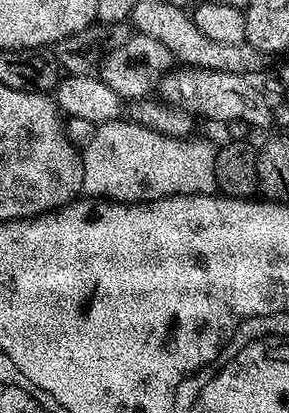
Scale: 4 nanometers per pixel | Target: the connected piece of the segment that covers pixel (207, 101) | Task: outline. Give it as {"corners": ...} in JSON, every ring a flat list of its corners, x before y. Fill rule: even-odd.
{"corners":[[180,69,162,83,161,94,166,101,188,110,200,119,212,118,215,122,245,122,248,127,267,126,271,122,272,103,258,85,254,86,250,77,230,72,212,70],[178,74,178,75,177,75]]}

